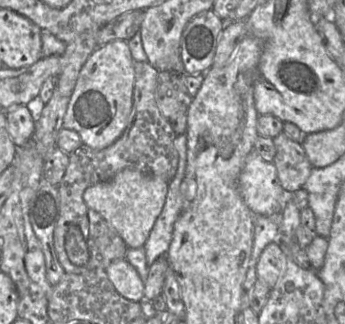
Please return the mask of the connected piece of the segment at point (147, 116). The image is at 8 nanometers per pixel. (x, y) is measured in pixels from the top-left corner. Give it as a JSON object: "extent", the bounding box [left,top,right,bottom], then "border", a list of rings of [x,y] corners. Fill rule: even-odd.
{"extent":[53,61,178,274],"border":[[[134,61],[134,88],[133,103],[128,124],[122,135],[110,146],[95,150],[81,143],[69,154],[69,163],[65,174],[58,184],[59,216],[53,233],[53,242],[58,260],[66,273],[80,274],[96,268],[106,269],[114,261],[125,258],[127,245],[115,229],[95,210],[87,207],[83,200],[86,188],[99,182],[108,181],[125,168],[132,168],[145,174],[152,174],[170,182],[178,168],[178,153],[175,148],[175,137],[169,120],[166,119],[157,107],[155,91],[159,71],[148,61]]]}

